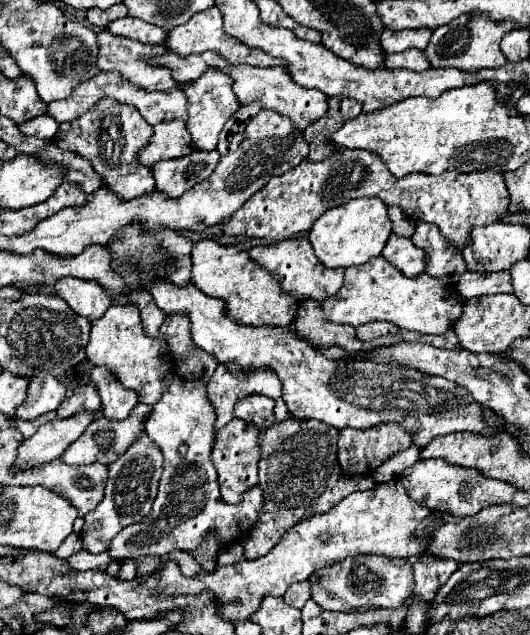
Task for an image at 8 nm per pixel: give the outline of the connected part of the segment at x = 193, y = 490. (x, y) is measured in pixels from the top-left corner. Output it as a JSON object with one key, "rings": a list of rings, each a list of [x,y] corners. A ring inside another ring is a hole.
{"rings":[[[182,313],[170,315],[164,321],[160,333],[168,337],[168,347],[178,359],[178,369],[170,387],[166,393],[162,393],[146,421],[146,435],[160,447],[164,455],[164,471],[150,517],[122,529],[122,533],[118,533],[110,543],[108,553],[114,561],[126,561],[144,555],[164,557],[176,549],[192,553],[200,547],[206,531],[210,529],[218,529],[218,537],[224,543],[240,543],[254,527],[262,507],[260,487],[246,491],[242,503],[238,505],[226,505],[220,497],[216,469],[210,459],[216,415],[214,407],[206,399],[206,385],[212,377],[212,371],[218,367],[218,361],[194,345],[190,337],[190,321]]]}

